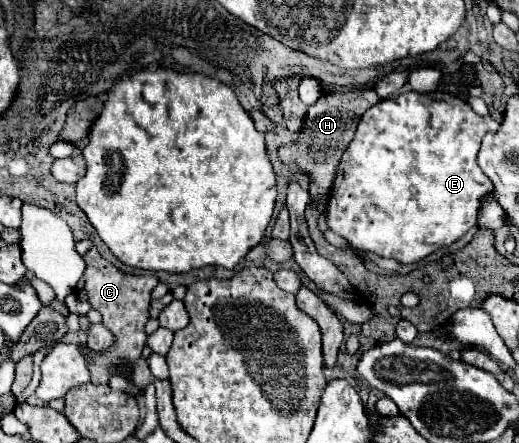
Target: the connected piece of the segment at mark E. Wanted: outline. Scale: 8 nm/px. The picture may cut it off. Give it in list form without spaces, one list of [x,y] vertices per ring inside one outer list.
[[[405,92],[399,94],[393,100],[381,100],[379,104],[375,104],[373,108],[369,108],[357,126],[355,138],[353,142],[349,142],[347,150],[341,156],[339,168],[337,168],[337,176],[329,194],[329,206],[327,206],[327,224],[329,228],[343,236],[353,248],[357,250],[365,250],[365,252],[375,252],[383,258],[393,258],[401,264],[413,264],[423,260],[425,256],[429,256],[431,252],[443,248],[443,246],[451,246],[455,240],[459,240],[463,234],[467,234],[467,230],[471,230],[473,226],[477,226],[477,216],[481,210],[481,202],[485,196],[493,194],[493,182],[481,172],[479,164],[477,164],[477,152],[481,146],[481,140],[485,136],[485,132],[497,132],[497,128],[501,128],[501,124],[497,120],[493,120],[491,116],[479,116],[473,112],[473,108],[457,98],[457,96],[449,96],[449,94],[439,94],[439,92],[429,92],[429,94],[419,94],[419,92]]]

